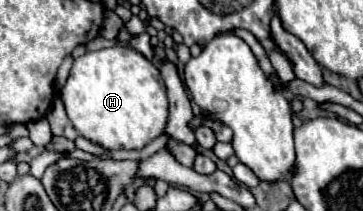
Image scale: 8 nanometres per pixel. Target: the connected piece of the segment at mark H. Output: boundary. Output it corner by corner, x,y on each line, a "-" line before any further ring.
114,45
74,59
60,97
74,129
106,151
142,149
166,127
168,99
162,75
152,61
128,45

